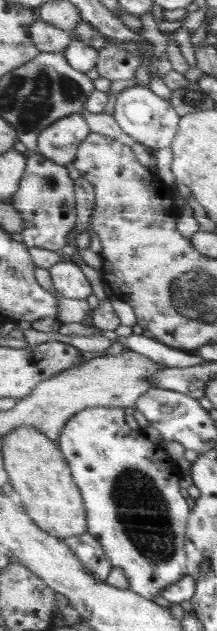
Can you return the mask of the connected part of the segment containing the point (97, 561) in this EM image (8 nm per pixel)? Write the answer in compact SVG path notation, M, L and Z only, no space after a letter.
M86 533L73 538L65 538L64 541L87 564L87 570L93 576L97 576L103 582L109 578L114 566L111 564L111 560L107 558L103 544L95 536Z

